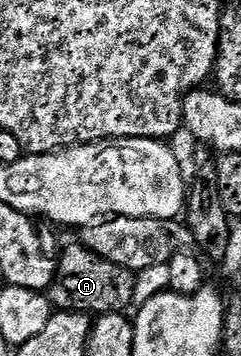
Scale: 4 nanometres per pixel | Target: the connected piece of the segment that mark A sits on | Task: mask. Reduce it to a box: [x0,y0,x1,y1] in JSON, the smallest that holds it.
[47,241,136,317]

